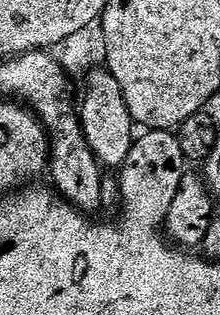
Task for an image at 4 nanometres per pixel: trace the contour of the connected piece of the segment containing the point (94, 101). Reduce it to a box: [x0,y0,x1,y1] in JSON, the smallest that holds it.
[79,66,135,169]

